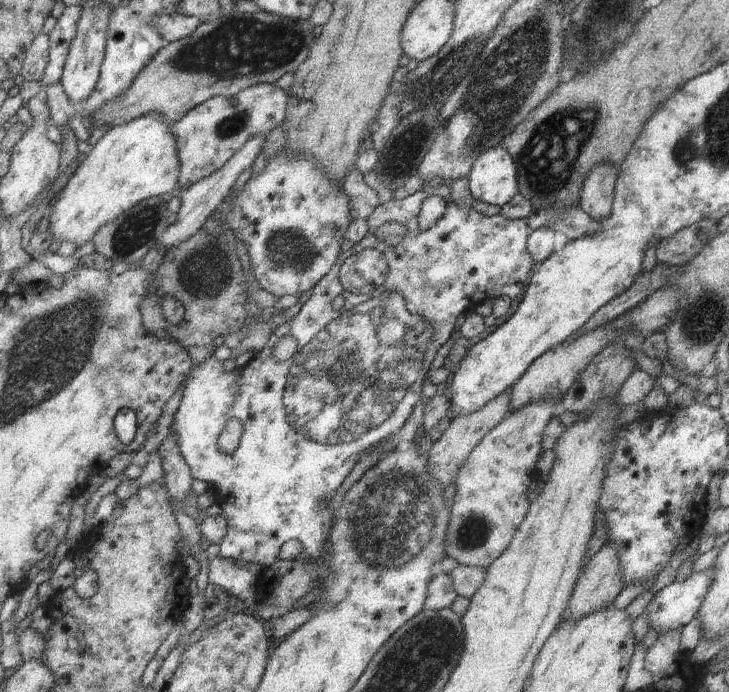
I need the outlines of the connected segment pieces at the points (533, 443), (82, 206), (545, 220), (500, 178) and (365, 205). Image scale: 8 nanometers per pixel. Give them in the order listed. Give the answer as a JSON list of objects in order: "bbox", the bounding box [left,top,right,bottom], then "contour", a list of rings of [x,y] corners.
[{"bbox":[447,397,561,569],"contour":[[[549,397],[519,411],[510,412],[503,423],[495,428],[472,453],[456,482],[457,494],[451,510],[450,534],[447,536],[448,557],[457,560],[460,565],[488,569],[498,558],[504,556],[504,552],[510,548],[512,540],[516,538],[516,534],[531,511],[533,503],[530,502],[530,488],[539,478],[538,462],[546,451],[543,442],[548,425],[559,411],[561,411],[560,401]]]},{"bbox":[53,113,183,248],"contour":[[[159,113],[108,131],[77,168],[61,195],[53,200],[53,240],[63,240],[62,244],[73,242],[76,248],[86,246],[107,224],[130,212],[143,200],[180,188],[183,166],[178,144],[174,125],[168,125]]]},{"bbox":[527,207,603,239],"contour":[[[579,207],[566,208],[564,211],[543,211],[532,213],[527,219],[532,232],[542,227],[562,232],[566,238],[579,239],[586,235],[596,235],[603,230],[602,223],[588,216]]]},{"bbox":[469,146,521,206],"contour":[[[505,146],[485,152],[469,176],[475,200],[506,206],[521,193],[519,165]]]},{"bbox":[342,166,381,219],"contour":[[[357,166],[348,172],[342,187],[352,203],[353,219],[369,218],[381,205],[377,191],[366,184]]]}]

